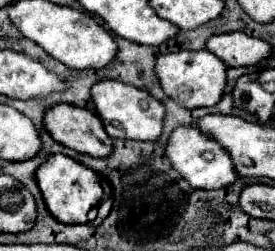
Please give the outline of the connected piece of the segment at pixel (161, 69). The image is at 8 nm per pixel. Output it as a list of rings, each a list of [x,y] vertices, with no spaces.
[[[182,50],[176,54],[164,54],[156,60],[156,74],[164,92],[186,108],[216,106],[226,92],[226,70],[226,62],[220,62],[220,58],[216,58],[216,54],[212,54],[210,50]]]

